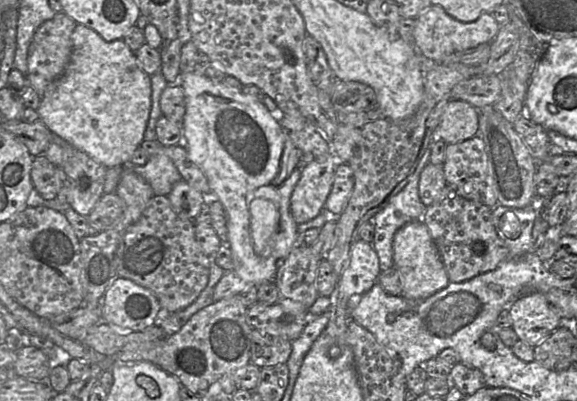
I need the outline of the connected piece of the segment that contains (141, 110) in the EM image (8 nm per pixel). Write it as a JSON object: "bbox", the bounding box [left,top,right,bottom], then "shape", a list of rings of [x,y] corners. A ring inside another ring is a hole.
{"bbox":[37,24,152,168],"shape":[[[76,24],[72,33],[73,49],[63,74],[48,85],[37,109],[39,121],[49,131],[74,148],[85,152],[106,168],[130,166],[134,151],[144,141],[152,105],[150,76],[141,68],[136,54],[122,39],[107,42],[94,30]]]}

